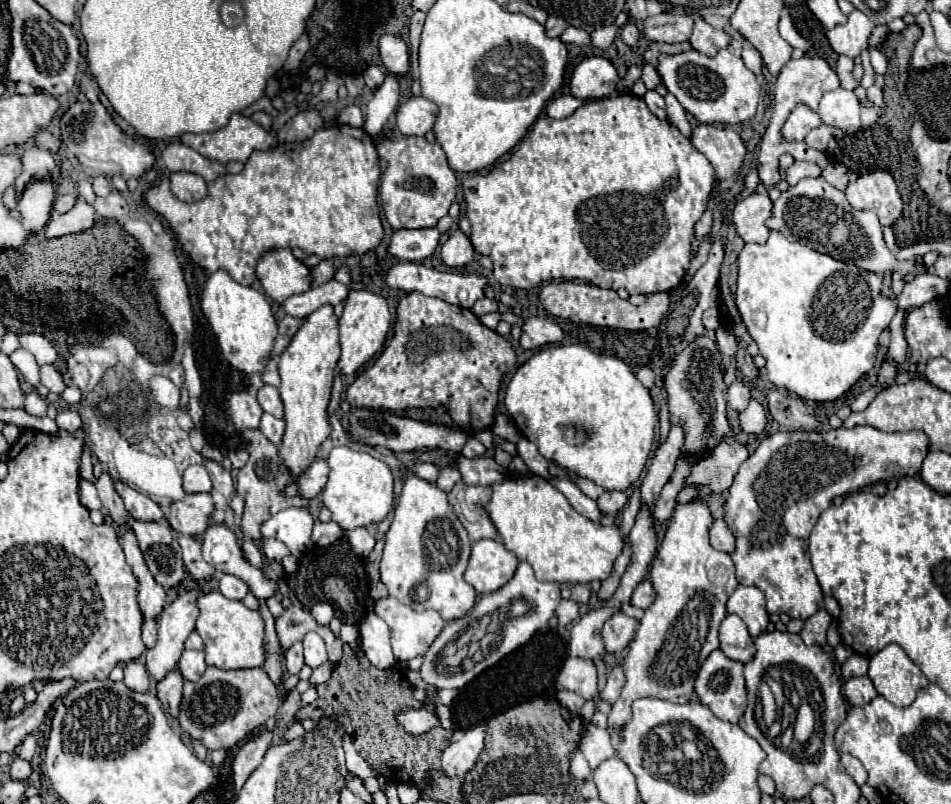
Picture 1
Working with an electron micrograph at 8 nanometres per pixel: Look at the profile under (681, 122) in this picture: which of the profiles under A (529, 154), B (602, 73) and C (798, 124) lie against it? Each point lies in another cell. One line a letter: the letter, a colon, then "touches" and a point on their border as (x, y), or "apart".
A: touches (678, 129)
B: apart
C: apart

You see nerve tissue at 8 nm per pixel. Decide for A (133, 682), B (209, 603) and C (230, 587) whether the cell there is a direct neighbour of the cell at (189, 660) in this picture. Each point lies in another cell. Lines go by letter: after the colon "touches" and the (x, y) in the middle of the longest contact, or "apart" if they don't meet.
A: apart
B: touches (204, 658)
C: apart

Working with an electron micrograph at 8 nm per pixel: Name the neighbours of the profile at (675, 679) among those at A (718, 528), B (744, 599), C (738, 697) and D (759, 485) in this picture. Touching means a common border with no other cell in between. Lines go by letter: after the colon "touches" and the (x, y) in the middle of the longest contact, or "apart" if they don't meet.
A: touches (711, 544)
B: touches (729, 597)
C: touches (701, 667)
D: touches (734, 569)

